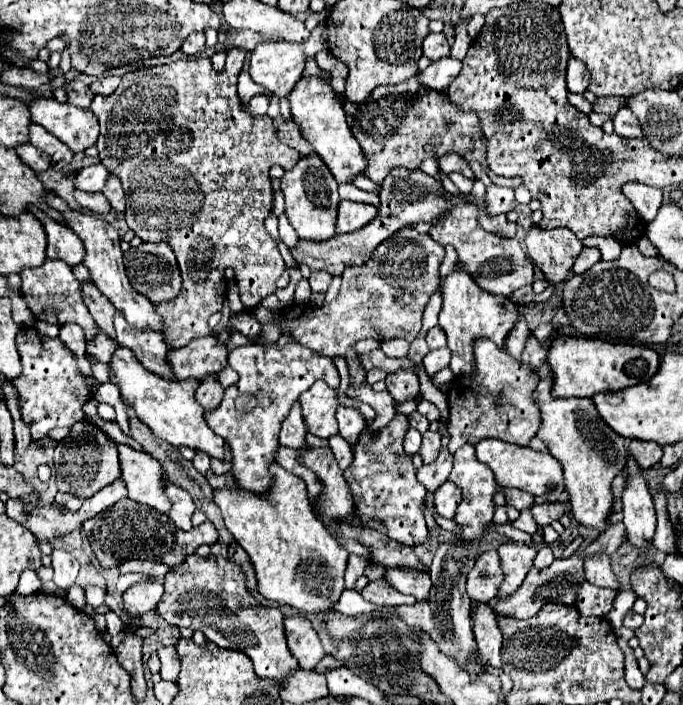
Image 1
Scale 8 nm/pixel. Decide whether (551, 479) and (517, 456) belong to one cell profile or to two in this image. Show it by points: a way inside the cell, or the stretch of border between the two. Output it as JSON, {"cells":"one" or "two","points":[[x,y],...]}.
{"cells":"one","points":[[537,466]]}

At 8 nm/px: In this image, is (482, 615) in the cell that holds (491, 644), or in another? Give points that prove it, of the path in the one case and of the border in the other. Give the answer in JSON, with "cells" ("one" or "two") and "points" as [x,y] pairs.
{"cells":"one","points":[[488,630]]}

